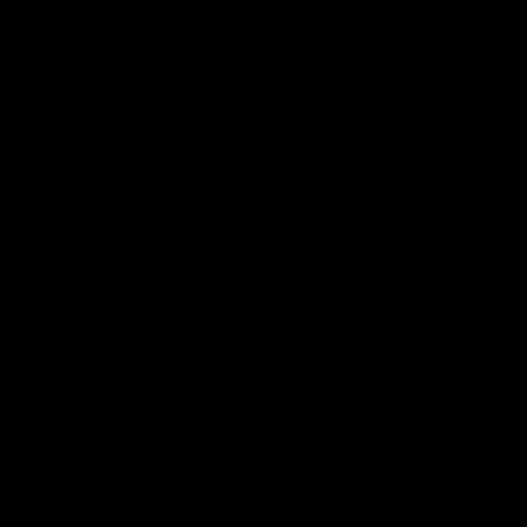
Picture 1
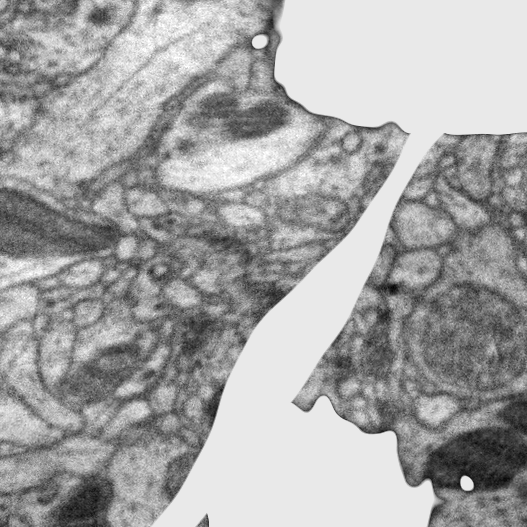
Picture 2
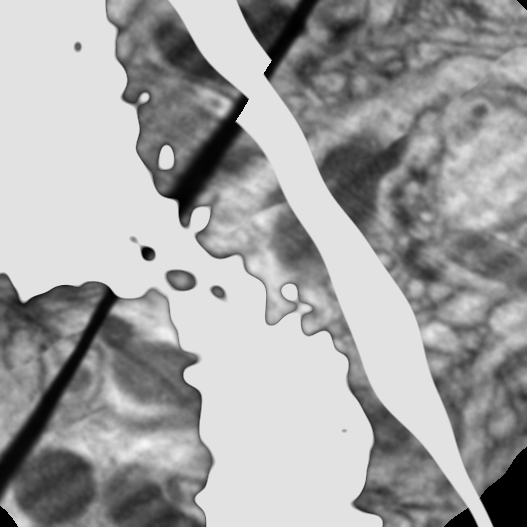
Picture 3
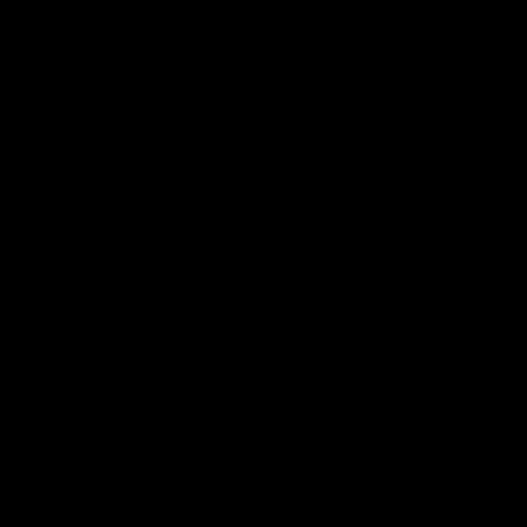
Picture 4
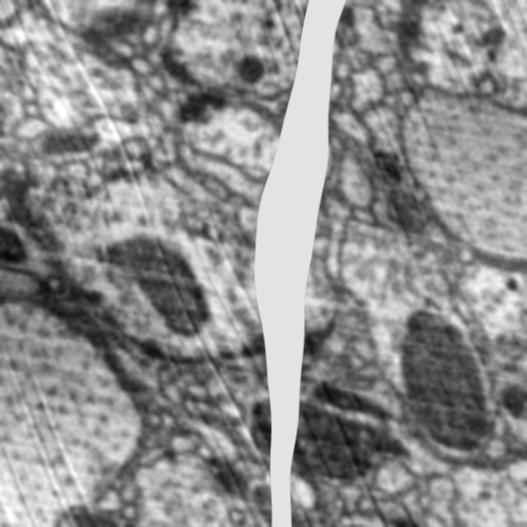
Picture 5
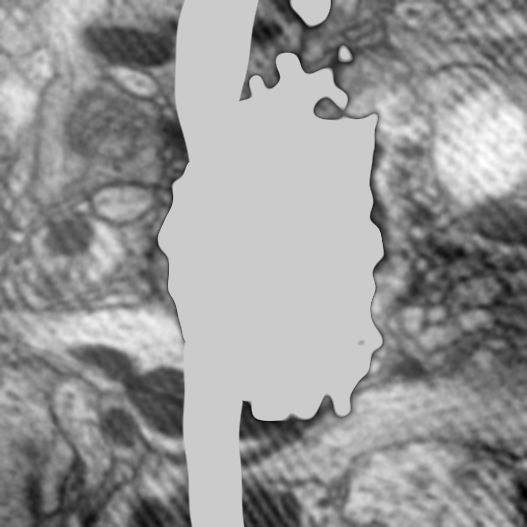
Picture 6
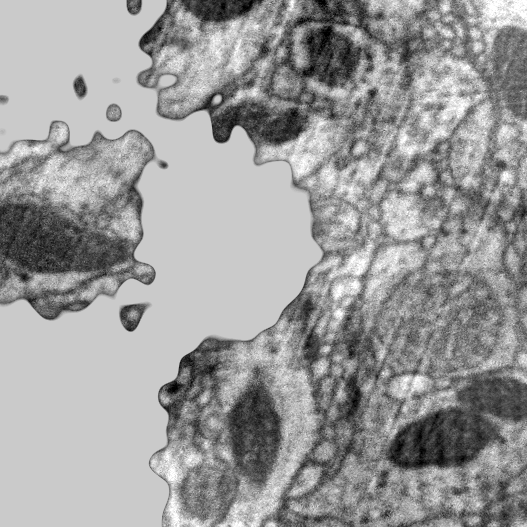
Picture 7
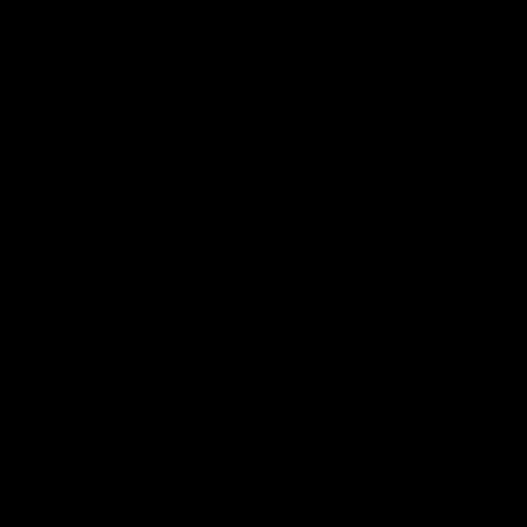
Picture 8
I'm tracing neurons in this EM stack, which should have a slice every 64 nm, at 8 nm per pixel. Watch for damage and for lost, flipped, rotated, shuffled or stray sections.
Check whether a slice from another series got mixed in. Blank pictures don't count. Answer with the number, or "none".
5

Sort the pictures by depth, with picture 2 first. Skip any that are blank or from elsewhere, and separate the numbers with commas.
2, 7, 3, 6

